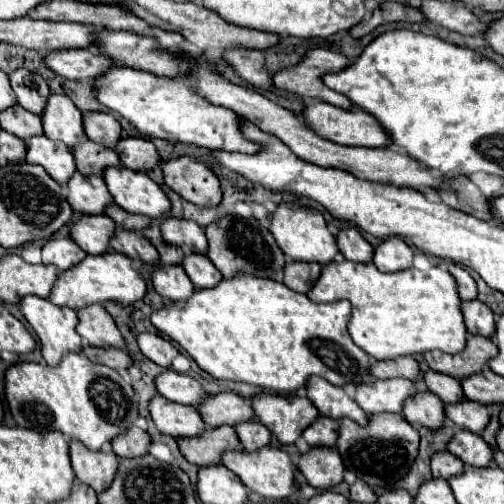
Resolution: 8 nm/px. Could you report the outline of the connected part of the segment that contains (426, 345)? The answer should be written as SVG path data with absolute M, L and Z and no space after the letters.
M341 258L323 266L315 288L311 288L307 296L317 304L349 300L353 304L349 334L353 342L375 360L413 356L429 350L459 354L463 346L467 346L469 332L463 320L457 280L449 270L439 266L425 272L417 268L379 272L375 264L359 264Z

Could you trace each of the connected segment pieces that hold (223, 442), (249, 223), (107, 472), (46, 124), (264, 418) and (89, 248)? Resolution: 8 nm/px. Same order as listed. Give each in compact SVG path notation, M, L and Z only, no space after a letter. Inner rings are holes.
M231 426L207 428L201 436L177 440L187 462L197 466L215 466L221 464L221 456L227 450L243 450L239 436Z
M229 216L219 222L213 222L205 228L209 250L207 258L219 268L223 278L231 278L235 274L253 274L259 278L271 278L271 280L283 280L283 268L287 264L287 258L283 256L283 250L275 244L275 238L267 228L259 224L255 218L237 218Z
M71 442L71 464L77 474L77 478L95 488L95 492L107 490L111 486L111 480L115 478L115 472L119 468L119 456L113 452L91 452L79 442Z
M51 94L41 120L45 136L49 140L59 140L67 144L67 148L87 142L87 134L83 128L83 114L67 96Z
M259 394L253 398L255 414L271 434L277 434L281 444L295 444L307 426L311 426L321 414L303 394Z
M101 214L101 216L83 216L71 228L71 238L87 254L101 256L101 254L107 252L111 236L115 234L115 228L117 228L115 222L105 214Z

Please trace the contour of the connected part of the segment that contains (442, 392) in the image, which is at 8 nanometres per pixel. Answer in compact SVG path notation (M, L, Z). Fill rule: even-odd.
M427 370L425 382L427 382L429 392L439 396L443 400L443 404L457 404L457 402L463 402L463 398L465 398L461 382L447 374L437 374L437 372Z

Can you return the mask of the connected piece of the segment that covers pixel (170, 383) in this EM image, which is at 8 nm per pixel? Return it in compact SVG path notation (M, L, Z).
M159 374L157 380L157 390L161 396L165 396L167 400L171 402L179 402L179 404L185 404L185 406L199 406L201 400L207 398L203 386L187 376L187 374Z

